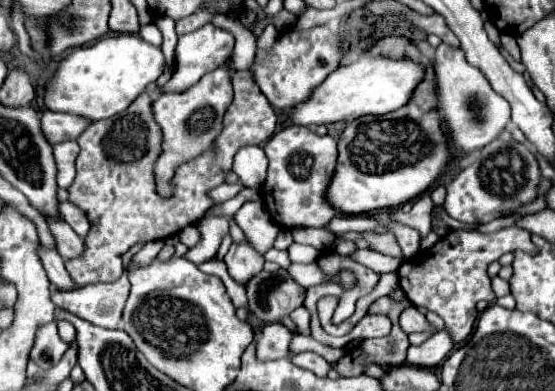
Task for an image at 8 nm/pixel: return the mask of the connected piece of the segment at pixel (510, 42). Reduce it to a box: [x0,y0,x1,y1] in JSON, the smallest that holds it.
[500,32,520,62]

